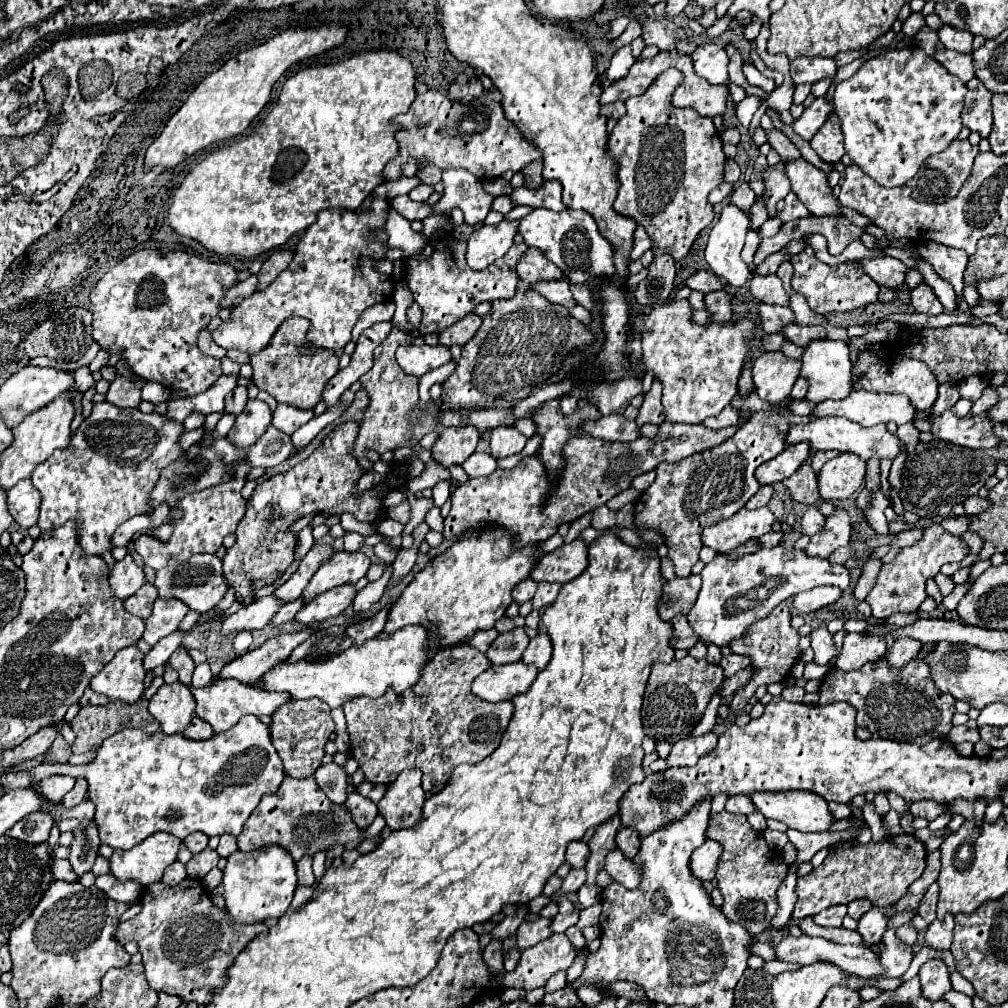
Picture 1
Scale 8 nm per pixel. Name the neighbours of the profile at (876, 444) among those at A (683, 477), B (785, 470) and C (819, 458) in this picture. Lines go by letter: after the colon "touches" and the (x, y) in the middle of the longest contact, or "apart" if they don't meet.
A: touches (786, 435)
B: touches (804, 442)
C: touches (827, 450)

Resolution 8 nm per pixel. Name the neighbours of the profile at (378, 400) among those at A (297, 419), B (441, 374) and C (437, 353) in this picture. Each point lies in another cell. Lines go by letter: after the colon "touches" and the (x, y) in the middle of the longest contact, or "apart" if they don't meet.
A: apart
B: touches (418, 390)
C: touches (399, 364)

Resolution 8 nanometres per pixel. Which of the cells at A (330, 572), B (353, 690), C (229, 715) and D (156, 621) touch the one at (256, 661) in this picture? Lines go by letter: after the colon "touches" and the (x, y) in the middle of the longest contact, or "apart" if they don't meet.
A: apart
B: touches (270, 669)
C: touches (236, 680)
D: apart

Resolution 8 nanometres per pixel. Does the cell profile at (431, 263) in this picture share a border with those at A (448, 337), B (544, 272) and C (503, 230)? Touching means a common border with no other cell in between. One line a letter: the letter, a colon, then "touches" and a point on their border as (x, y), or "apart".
A: touches (454, 323)
B: touches (517, 262)
C: touches (488, 265)

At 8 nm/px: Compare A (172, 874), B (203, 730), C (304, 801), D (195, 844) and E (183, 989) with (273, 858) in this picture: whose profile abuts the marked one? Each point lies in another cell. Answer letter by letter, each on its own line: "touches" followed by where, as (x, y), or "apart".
A: apart
B: apart
C: touches (267, 844)
D: apart
E: touches (239, 922)

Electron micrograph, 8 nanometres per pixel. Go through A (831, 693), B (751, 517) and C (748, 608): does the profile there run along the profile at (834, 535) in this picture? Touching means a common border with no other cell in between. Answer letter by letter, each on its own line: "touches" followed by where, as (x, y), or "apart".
A: apart
B: apart
C: touches (814, 555)

